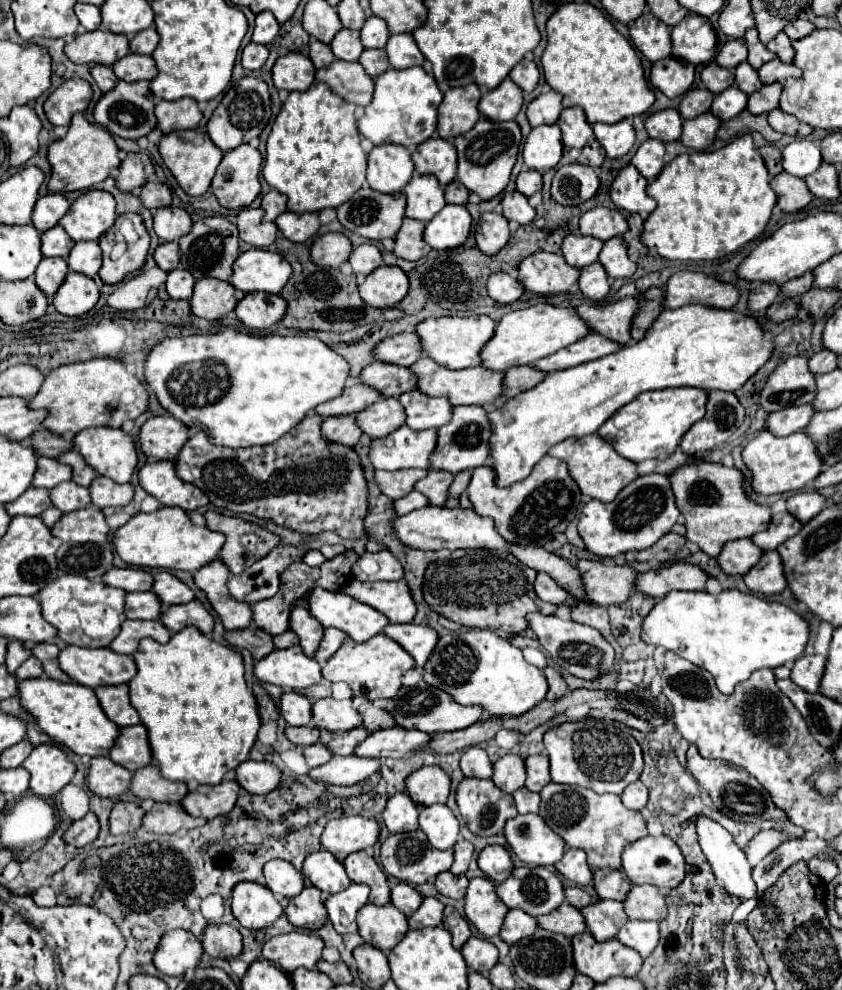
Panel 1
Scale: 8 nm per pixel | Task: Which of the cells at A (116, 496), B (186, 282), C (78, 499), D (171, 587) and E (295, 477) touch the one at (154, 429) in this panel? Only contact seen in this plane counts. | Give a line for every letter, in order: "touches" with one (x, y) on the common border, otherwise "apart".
A: apart
B: apart
C: apart
D: apart
E: touches (180, 448)

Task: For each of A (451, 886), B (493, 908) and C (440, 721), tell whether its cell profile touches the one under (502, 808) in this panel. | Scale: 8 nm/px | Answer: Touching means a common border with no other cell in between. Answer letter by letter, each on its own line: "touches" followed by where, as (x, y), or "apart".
A: apart
B: apart
C: apart

